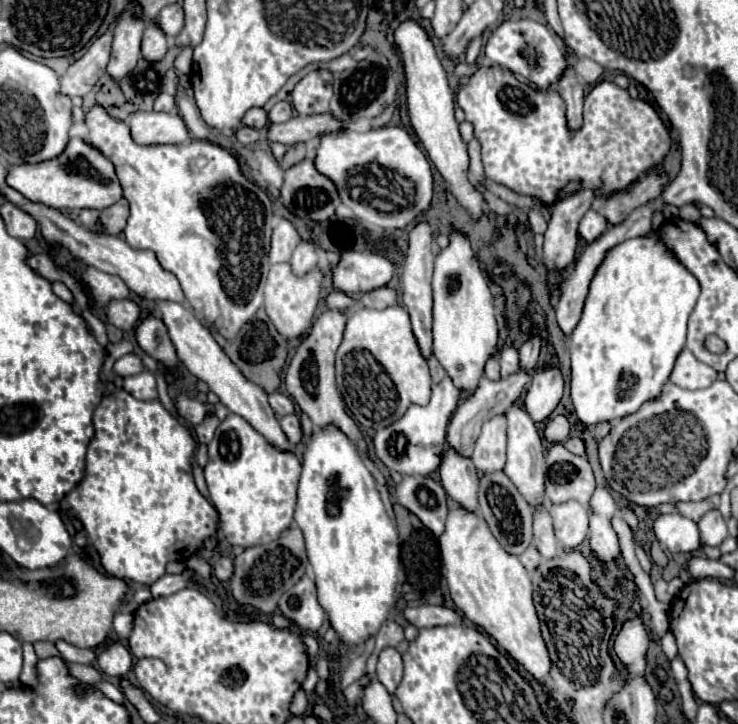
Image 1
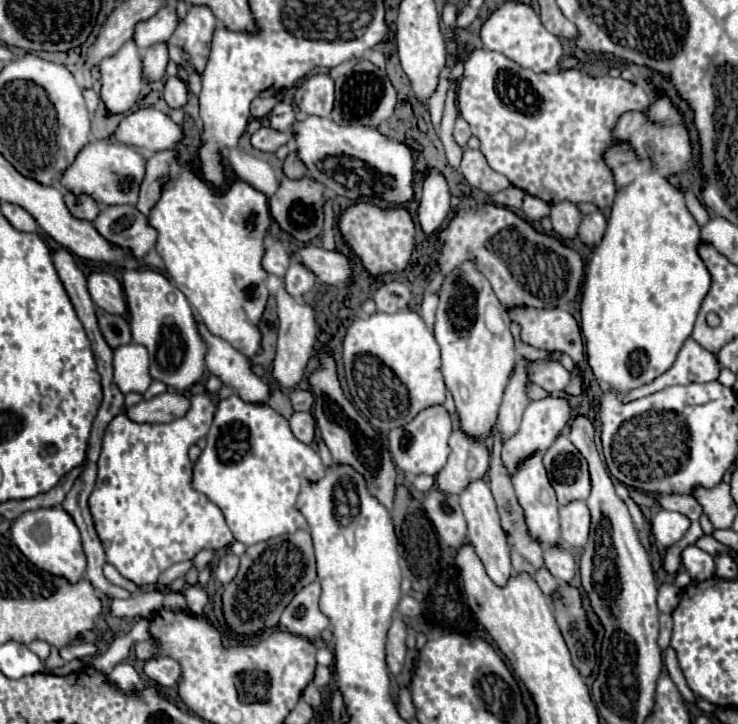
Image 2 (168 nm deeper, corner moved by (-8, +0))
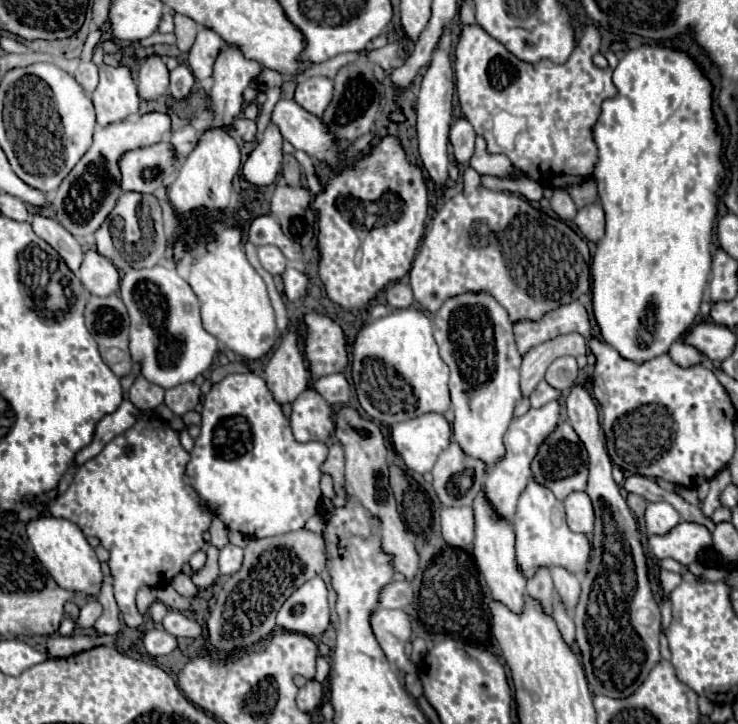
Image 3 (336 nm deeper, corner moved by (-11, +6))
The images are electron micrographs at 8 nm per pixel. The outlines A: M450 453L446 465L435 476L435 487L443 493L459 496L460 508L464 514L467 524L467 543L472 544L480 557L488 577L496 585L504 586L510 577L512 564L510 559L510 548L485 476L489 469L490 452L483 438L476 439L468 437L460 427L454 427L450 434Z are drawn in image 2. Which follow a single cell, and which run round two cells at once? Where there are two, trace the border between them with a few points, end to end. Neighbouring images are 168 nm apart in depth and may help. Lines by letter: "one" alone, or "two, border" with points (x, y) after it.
A: two, border (484, 478), (477, 477), (471, 480), (459, 495)

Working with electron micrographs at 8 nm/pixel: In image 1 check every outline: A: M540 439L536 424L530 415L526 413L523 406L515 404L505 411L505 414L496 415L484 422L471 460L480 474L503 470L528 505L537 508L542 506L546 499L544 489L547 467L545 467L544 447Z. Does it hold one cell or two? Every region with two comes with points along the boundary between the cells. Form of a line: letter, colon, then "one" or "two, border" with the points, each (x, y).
A: two, border (505, 414), (506, 459), (502, 467), (503, 469)

